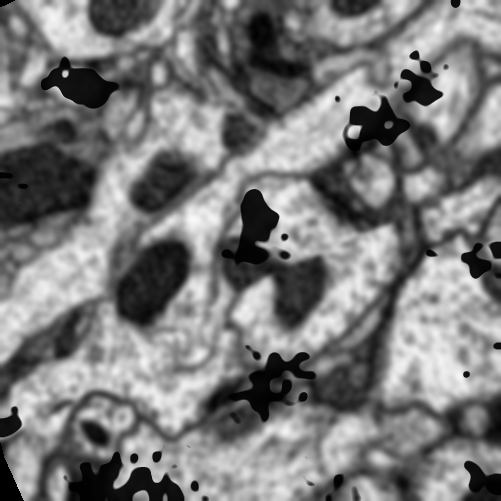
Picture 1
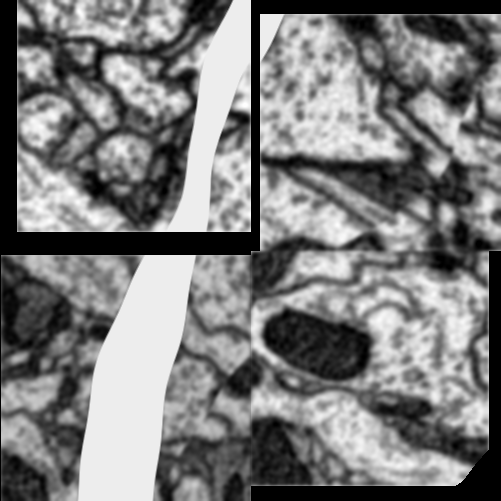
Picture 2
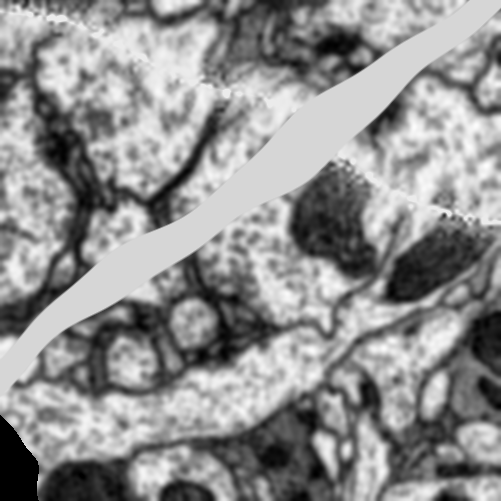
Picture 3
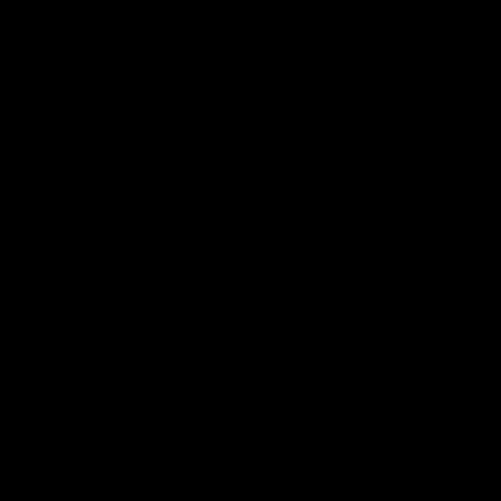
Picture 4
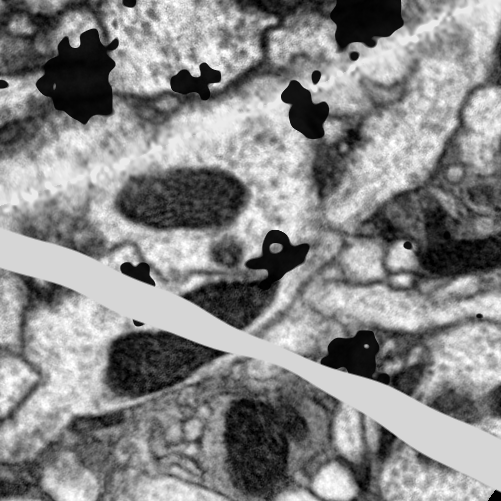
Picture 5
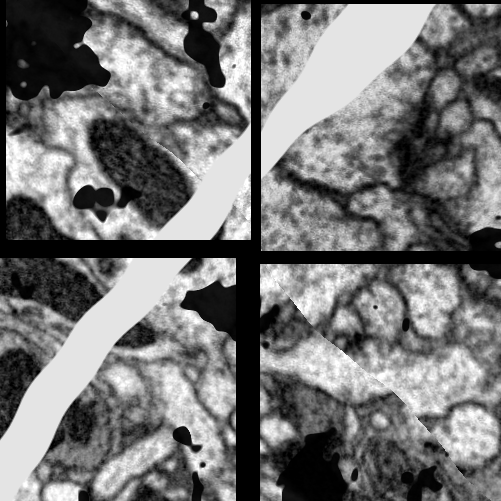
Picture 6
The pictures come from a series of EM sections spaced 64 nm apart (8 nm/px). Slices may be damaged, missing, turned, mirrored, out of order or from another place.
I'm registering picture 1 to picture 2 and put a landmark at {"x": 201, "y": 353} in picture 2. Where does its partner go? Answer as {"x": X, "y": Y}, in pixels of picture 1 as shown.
{"x": 224, "y": 168}

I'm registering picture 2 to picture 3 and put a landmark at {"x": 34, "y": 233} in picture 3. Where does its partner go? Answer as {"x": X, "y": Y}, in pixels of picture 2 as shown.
{"x": 112, "y": 16}

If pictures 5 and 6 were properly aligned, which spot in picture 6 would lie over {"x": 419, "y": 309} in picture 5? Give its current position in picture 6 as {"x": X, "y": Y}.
{"x": 217, "y": 469}

